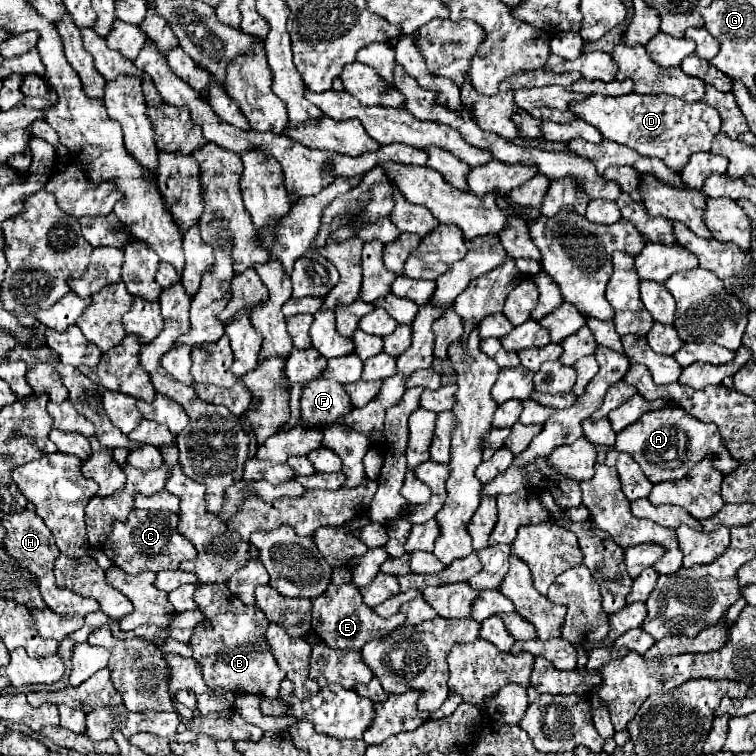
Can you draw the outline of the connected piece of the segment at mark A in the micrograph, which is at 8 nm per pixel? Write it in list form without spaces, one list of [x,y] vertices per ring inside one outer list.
[[[663,407],[657,411],[647,411],[637,423],[617,433],[615,449],[629,453],[641,465],[643,473],[651,483],[683,479],[699,461],[709,455],[713,457],[713,467],[723,475],[731,475],[739,467],[739,463],[731,461],[731,453],[727,451],[727,447],[723,447],[715,423],[701,423],[687,415],[681,407]]]

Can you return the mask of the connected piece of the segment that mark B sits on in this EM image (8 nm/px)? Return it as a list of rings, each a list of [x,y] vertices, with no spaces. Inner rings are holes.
[[[199,583],[195,603],[205,615],[205,623],[195,627],[189,639],[189,647],[193,649],[193,657],[201,667],[205,683],[211,689],[221,687],[235,695],[253,693],[259,697],[275,699],[285,675],[267,649],[269,645],[265,643],[265,631],[269,627],[269,621],[263,611],[255,609],[253,605],[247,607],[245,603],[241,603],[225,583]]]

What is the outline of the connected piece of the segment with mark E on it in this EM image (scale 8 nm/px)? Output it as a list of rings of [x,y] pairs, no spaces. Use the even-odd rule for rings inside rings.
[[[353,583],[345,585],[329,585],[323,595],[317,595],[311,599],[313,611],[311,611],[311,629],[315,635],[319,635],[325,645],[333,649],[351,649],[351,651],[361,651],[363,643],[369,643],[371,639],[379,639],[387,635],[389,631],[397,629],[399,625],[405,623],[405,615],[397,613],[389,619],[383,619],[375,615],[363,601],[361,593]]]

